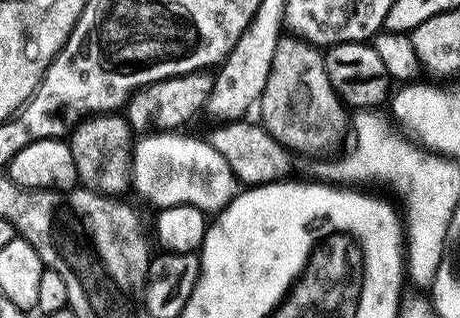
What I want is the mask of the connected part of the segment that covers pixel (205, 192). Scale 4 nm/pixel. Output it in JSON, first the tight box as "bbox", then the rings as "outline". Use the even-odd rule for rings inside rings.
{"bbox":[130,133,241,213],"outline":[[[147,133],[136,138],[131,152],[130,186],[147,203],[152,203],[155,209],[172,207],[173,205],[193,205],[200,207],[204,213],[218,213],[235,198],[241,183],[231,172],[227,159],[206,138],[194,139],[187,133]]]}

